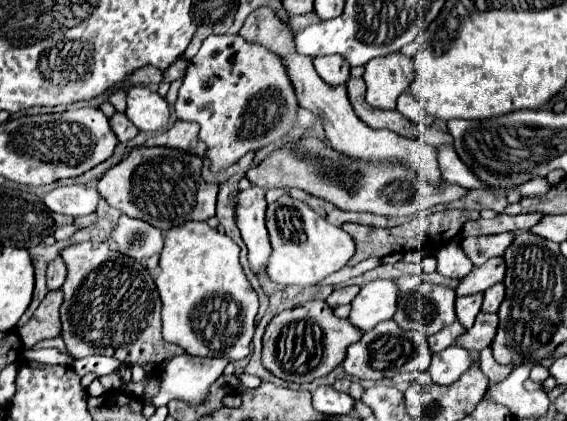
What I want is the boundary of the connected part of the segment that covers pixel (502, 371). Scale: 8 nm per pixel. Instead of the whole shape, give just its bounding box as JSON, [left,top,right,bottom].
[479,346,515,384]

